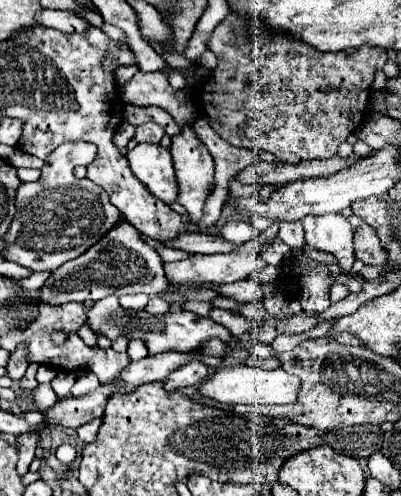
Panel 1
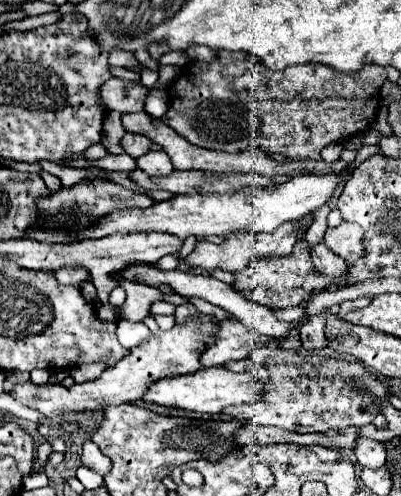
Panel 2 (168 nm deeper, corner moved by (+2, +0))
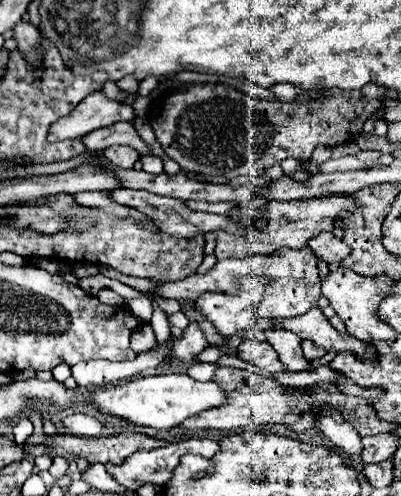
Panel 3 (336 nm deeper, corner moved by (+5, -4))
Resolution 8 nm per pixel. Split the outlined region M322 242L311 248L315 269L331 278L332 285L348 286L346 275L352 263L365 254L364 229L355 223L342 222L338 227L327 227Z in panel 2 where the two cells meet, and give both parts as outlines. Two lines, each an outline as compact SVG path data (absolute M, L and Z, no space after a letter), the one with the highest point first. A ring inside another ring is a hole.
M342 222L338 227L327 227L322 242L335 255L344 259L348 266L365 254L364 229L355 223Z
M320 242L310 248L312 263L319 273L331 278L332 285L336 285L337 287L349 285L348 280L346 280L346 275L350 266L348 266L348 263L344 259L335 255L333 251L330 251L324 242Z

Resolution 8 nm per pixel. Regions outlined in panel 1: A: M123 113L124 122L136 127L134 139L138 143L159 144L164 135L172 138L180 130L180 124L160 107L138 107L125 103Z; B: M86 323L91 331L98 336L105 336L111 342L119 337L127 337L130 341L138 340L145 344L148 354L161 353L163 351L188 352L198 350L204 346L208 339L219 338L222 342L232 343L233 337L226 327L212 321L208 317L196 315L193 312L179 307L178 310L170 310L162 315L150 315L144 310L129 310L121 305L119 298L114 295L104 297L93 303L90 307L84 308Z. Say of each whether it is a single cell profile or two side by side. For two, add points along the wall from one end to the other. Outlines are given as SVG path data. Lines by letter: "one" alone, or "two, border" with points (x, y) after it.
A: two, border (136, 127), (143, 122), (153, 121), (166, 134)
B: one

